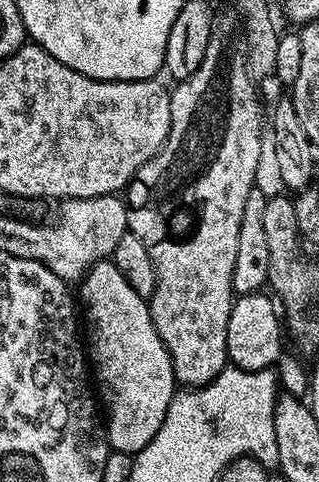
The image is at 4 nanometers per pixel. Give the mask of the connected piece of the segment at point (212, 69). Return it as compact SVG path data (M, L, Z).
M235 19L224 20L215 25L212 29L210 46L206 46L206 58L194 70L194 74L188 80L179 81L170 92L170 134L166 142L143 166L136 171L136 177L128 183L126 189L126 203L128 206L128 231L138 234L142 238L142 246L150 254L150 258L156 267L156 289L150 298L152 310L152 321L158 330L158 338L166 346L170 354L170 362L174 366L176 383L180 386L200 388L208 384L218 373L229 363L227 354L227 322L230 319L230 312L234 301L232 290L232 275L234 274L234 258L238 254L238 226L242 226L242 210L246 206L246 198L257 187L256 171L260 168L260 155L266 152L266 112L260 109L260 100L256 94L257 85L252 75L248 73L248 57L241 29Z

